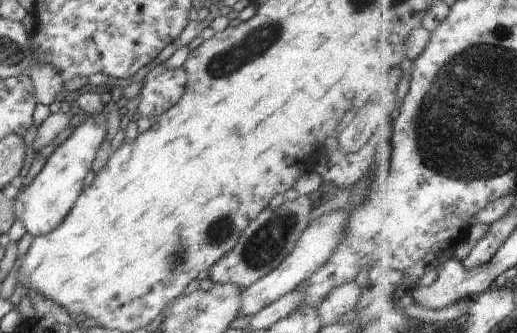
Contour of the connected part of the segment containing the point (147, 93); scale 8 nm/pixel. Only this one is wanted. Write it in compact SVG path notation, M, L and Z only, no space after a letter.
M162 62L153 67L141 82L137 113L153 119L179 102L187 84L187 73L183 66L170 69Z

